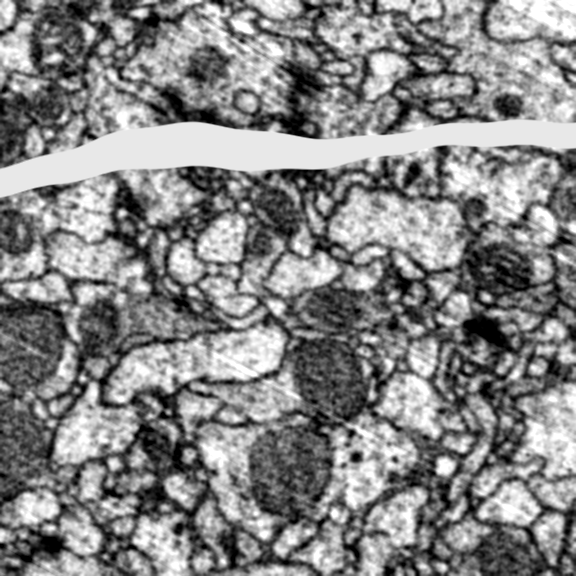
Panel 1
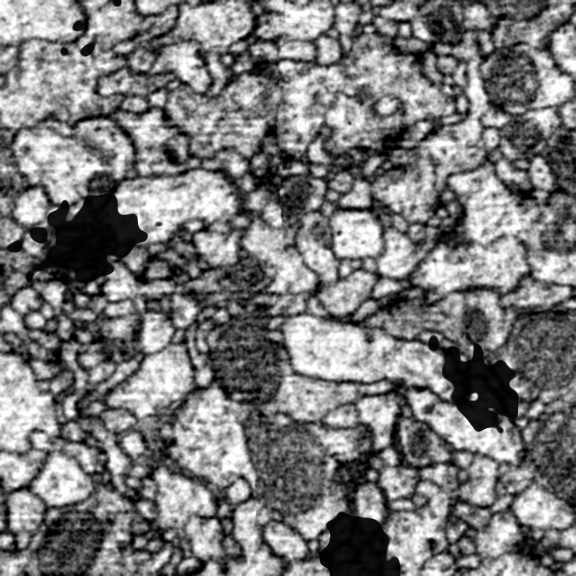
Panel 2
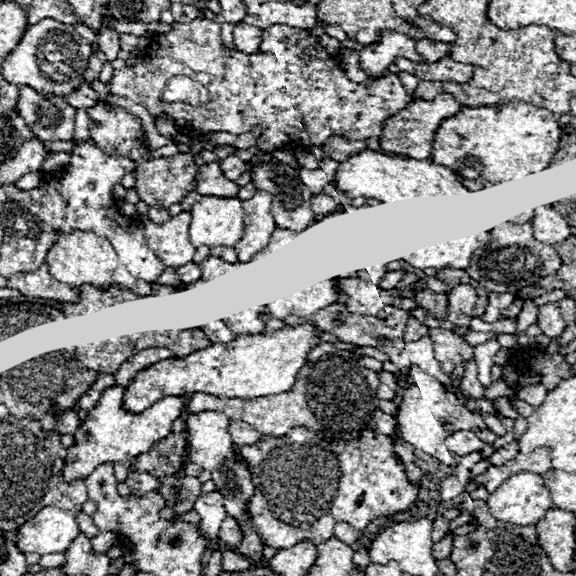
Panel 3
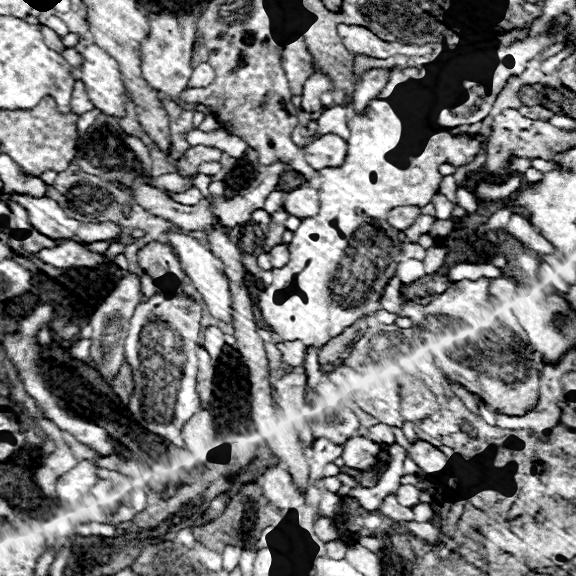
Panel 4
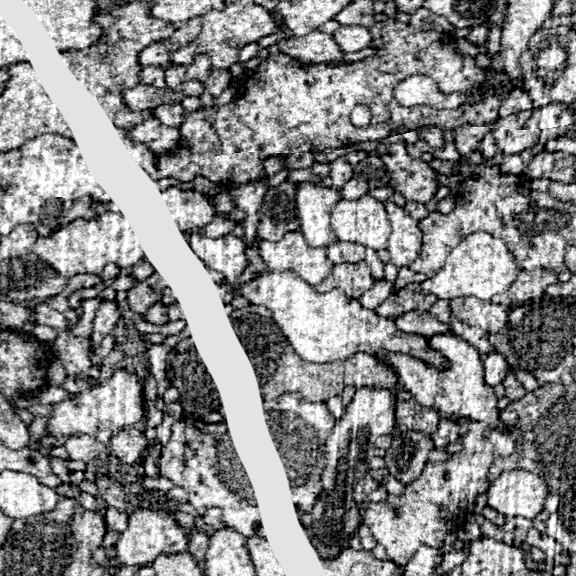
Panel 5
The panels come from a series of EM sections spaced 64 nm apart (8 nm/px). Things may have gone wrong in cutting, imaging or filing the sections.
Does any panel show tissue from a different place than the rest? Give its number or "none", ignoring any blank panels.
4

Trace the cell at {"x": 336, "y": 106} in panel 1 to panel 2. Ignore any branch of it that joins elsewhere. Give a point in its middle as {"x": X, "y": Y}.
{"x": 285, "y": 119}

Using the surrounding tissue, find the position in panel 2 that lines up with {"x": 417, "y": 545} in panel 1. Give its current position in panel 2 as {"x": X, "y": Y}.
{"x": 160, "y": 524}

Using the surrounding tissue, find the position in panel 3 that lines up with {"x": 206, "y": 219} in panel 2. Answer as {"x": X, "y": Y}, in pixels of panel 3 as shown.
{"x": 358, "y": 192}

